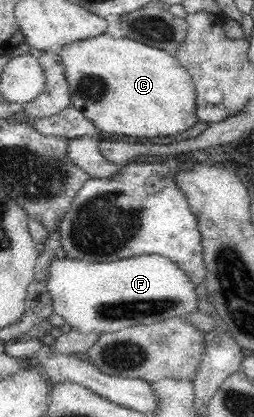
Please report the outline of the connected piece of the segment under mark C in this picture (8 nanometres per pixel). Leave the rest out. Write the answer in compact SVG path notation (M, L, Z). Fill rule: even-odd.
M109 30L59 48L58 58L64 65L71 105L102 133L110 136L125 135L142 141L147 138L177 136L199 123L194 81L181 62L163 50Z

